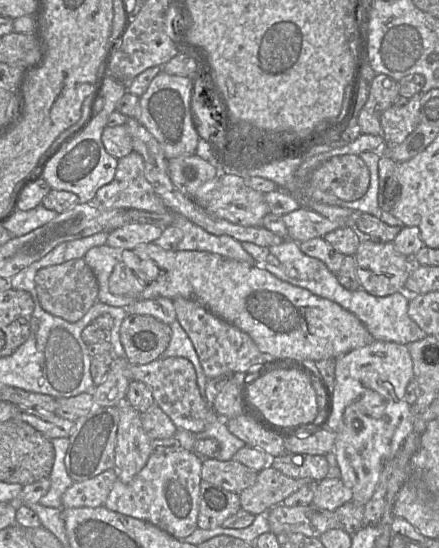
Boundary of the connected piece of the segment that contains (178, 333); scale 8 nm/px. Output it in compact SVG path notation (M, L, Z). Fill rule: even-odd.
M178 320L170 324L171 339L166 350L162 353L160 358L169 357L183 357L188 359L194 366L197 385L201 395L205 398L205 389L208 378L206 377L202 366L200 364L196 350L188 337L187 333L181 327Z

